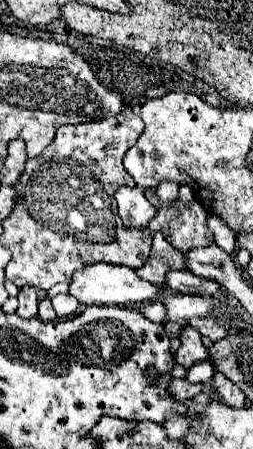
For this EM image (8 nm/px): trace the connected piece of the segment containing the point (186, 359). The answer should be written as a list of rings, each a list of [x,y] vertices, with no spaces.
[[[184,326],[184,330],[180,330],[180,342],[182,344],[174,354],[174,360],[184,368],[190,368],[196,362],[208,360],[208,348],[202,344],[202,336],[198,330]]]

